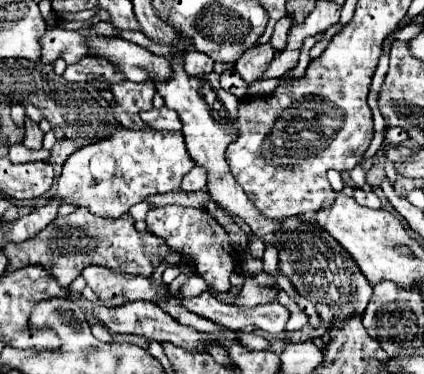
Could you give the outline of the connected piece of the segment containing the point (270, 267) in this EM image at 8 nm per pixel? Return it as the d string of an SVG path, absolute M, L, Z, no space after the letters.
M267 245L265 257L263 257L263 273L271 275L271 277L277 277L277 263L279 263L279 259L277 259L275 247L273 245Z

